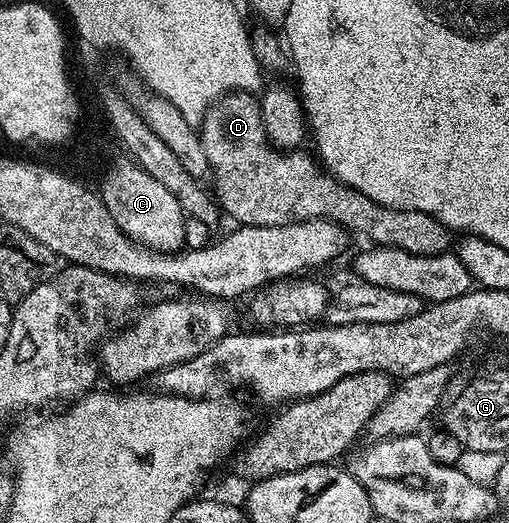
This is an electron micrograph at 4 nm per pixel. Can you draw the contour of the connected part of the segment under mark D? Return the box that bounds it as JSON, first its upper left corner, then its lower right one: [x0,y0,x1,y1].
[198,91,453,255]

